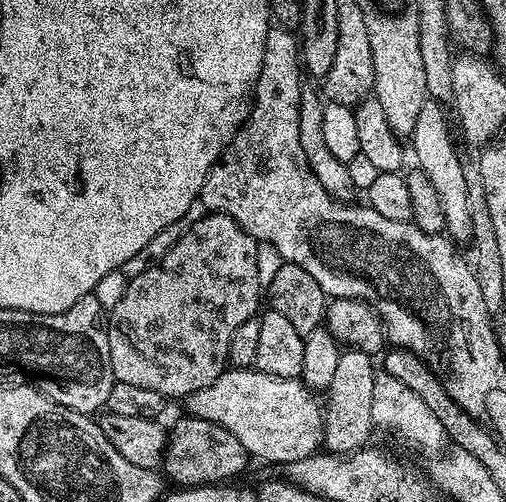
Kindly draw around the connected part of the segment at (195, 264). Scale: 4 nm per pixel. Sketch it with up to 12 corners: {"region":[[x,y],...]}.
{"region":[[207,212],[108,313],[114,380],[185,399],[259,312],[257,245]]}

